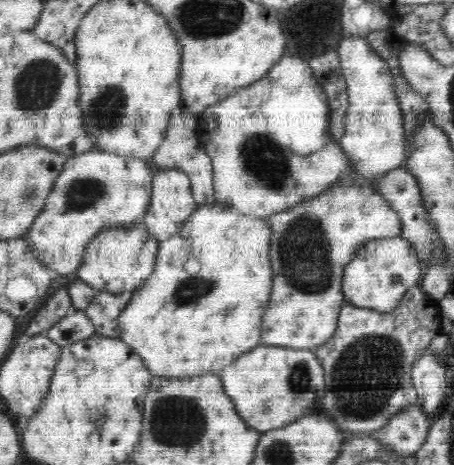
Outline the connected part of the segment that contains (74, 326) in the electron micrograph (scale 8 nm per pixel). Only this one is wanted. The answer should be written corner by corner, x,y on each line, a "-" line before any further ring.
71,309
65,317
61,318
44,334
63,347
91,337
95,334
95,326
93,326
93,322
89,320
84,310
74,311

